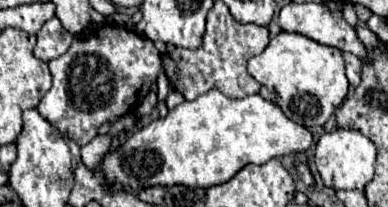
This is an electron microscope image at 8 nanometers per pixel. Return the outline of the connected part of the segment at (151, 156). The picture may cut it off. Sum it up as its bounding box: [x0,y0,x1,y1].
[95,89,313,191]

